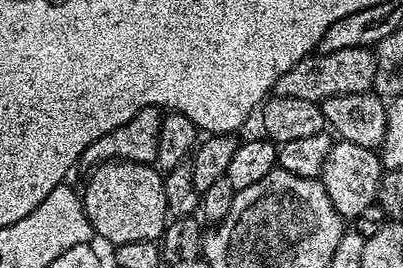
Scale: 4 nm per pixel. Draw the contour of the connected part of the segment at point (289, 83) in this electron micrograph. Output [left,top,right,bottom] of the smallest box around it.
[275,47,376,103]

